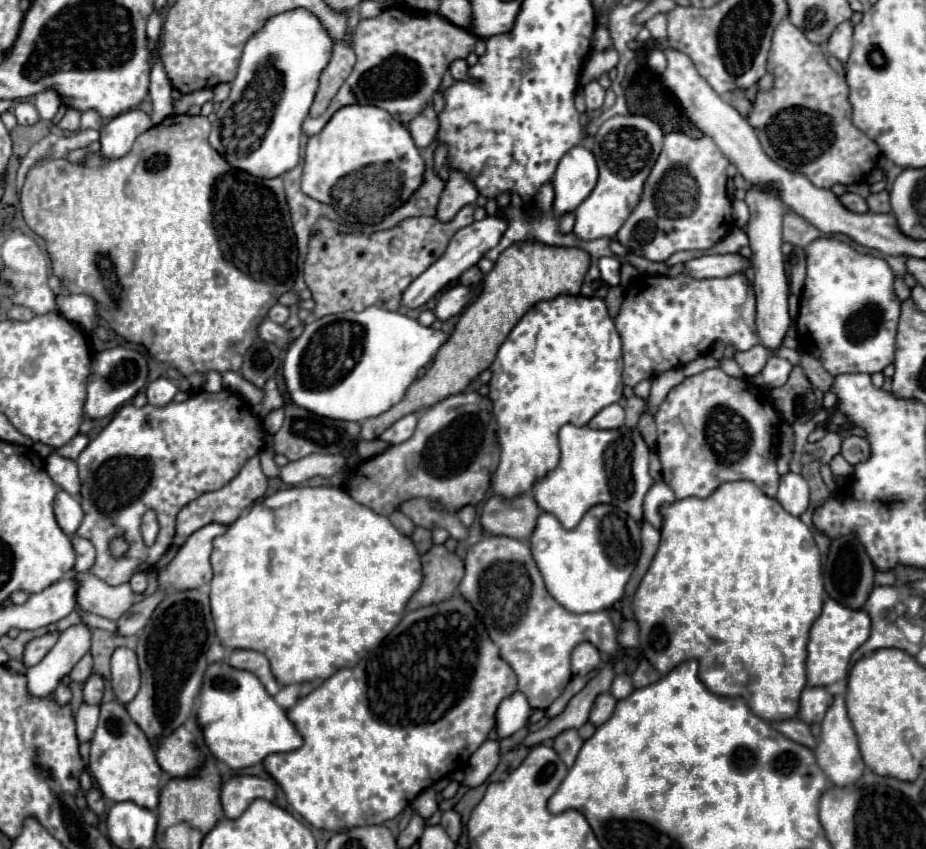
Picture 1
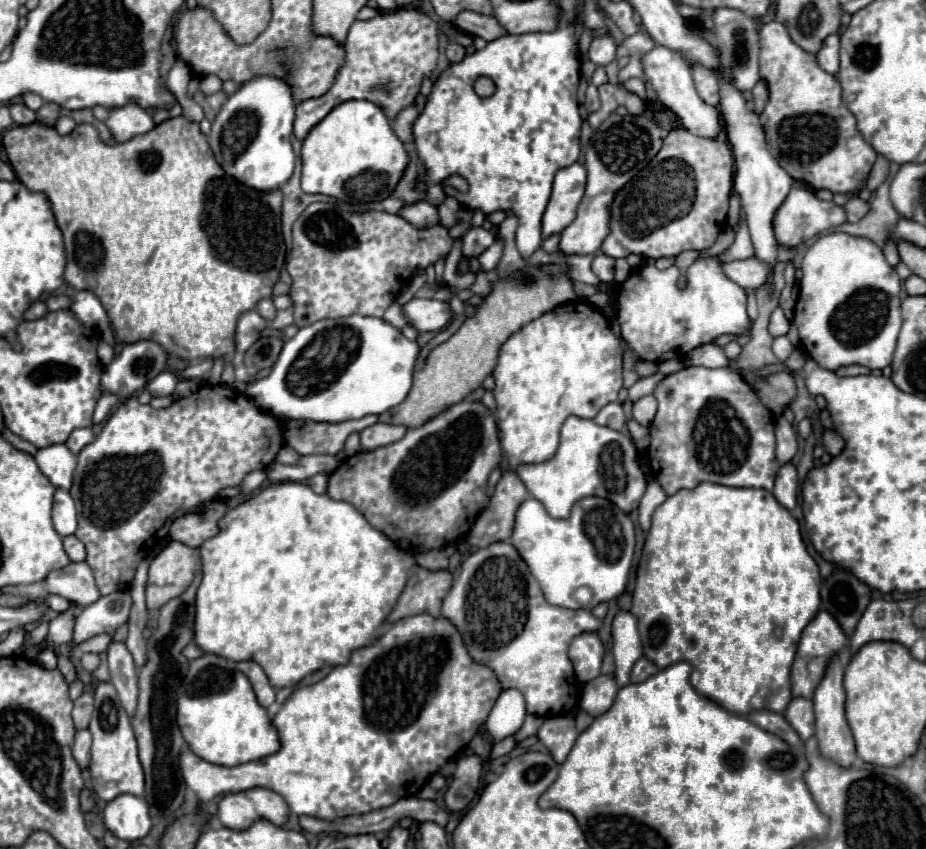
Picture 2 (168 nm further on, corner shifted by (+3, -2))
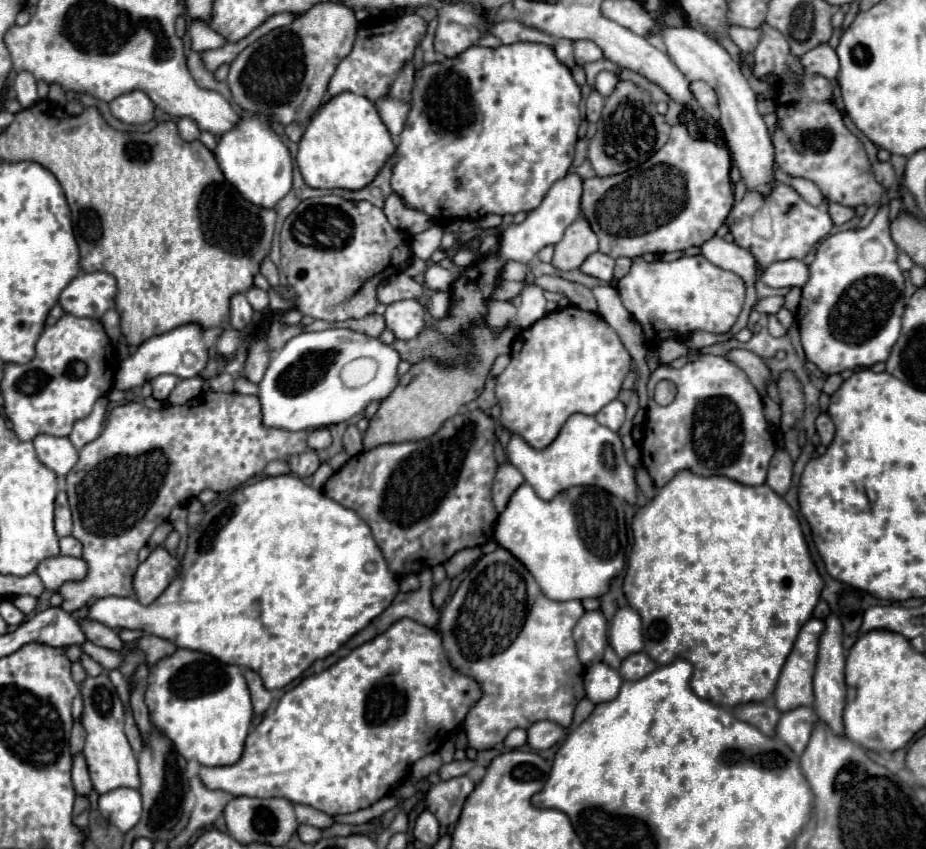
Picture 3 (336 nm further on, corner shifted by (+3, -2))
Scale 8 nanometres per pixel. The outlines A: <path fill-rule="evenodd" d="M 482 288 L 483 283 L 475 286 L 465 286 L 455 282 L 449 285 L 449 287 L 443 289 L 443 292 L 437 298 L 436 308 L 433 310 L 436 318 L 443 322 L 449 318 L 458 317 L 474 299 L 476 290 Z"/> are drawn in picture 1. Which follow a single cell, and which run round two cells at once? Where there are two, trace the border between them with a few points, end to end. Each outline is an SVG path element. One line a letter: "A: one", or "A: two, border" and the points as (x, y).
A: one

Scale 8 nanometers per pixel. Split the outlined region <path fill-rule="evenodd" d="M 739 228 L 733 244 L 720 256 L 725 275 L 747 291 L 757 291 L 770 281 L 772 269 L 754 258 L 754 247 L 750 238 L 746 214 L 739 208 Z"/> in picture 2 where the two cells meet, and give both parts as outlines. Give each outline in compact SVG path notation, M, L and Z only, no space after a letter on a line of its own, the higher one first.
M739 208L739 211L739 228L736 230L733 244L731 244L720 256L720 262L722 263L732 262L734 260L746 260L746 258L754 257L754 247L748 230L746 214L744 214L742 208Z
M746 258L746 260L734 260L732 262L722 263L725 275L739 284L741 288L747 291L757 291L770 281L772 269L761 263L758 258Z

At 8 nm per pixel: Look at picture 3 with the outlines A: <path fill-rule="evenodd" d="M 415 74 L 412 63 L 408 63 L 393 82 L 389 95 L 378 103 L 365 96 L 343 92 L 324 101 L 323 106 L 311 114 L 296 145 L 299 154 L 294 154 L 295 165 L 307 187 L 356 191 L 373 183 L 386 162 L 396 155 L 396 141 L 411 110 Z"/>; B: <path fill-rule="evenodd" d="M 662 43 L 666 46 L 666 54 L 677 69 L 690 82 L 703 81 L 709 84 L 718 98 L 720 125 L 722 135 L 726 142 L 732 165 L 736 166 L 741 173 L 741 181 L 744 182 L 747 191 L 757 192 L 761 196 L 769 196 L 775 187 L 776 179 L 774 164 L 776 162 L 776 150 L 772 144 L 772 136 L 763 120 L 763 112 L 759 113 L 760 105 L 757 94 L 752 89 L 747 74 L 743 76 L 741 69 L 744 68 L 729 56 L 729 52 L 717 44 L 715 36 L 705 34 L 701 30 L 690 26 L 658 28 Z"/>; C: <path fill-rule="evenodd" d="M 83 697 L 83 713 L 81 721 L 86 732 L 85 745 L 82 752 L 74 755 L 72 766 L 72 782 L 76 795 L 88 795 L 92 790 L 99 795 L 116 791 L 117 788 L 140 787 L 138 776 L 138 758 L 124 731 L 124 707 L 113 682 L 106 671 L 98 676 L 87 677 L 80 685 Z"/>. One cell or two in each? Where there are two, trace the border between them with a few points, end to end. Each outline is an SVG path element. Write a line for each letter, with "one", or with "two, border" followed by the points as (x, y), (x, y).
A: two, border (376, 103), (375, 107), (380, 119), (396, 140)
B: one
C: two, border (83, 752), (88, 771), (93, 789)

